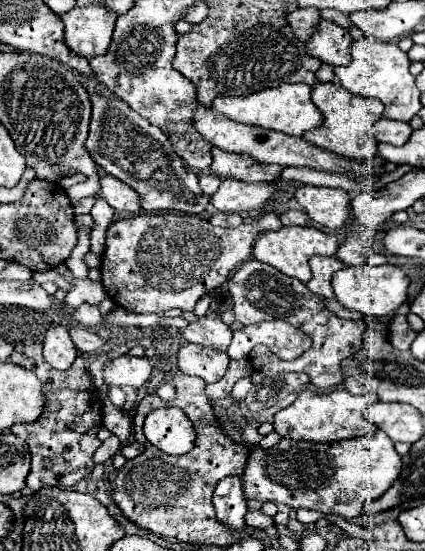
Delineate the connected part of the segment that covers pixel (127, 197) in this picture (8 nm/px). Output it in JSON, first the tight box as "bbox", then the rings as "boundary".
{"bbox":[100,176,142,214],"boundary":[[[104,176],[100,178],[100,194],[102,198],[108,200],[108,204],[118,210],[118,212],[130,212],[130,214],[138,214],[142,210],[140,206],[140,194],[136,194],[130,186],[126,186],[122,180],[112,178],[112,176]]]}

